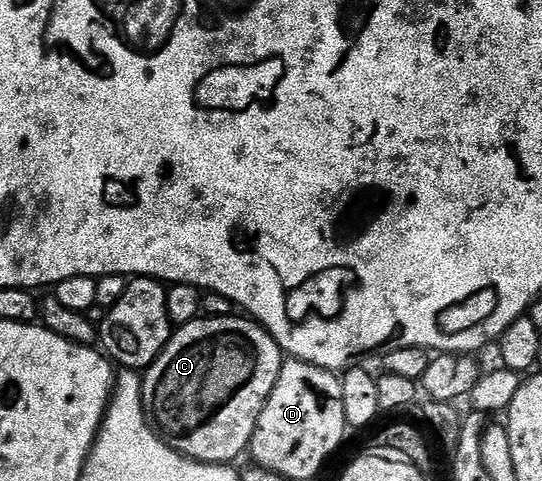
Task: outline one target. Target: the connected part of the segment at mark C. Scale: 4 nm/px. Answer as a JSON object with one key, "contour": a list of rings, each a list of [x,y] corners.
{"contour":[[[199,317],[171,334],[158,360],[142,375],[142,408],[155,431],[174,451],[198,463],[233,464],[247,454],[256,421],[280,377],[284,352],[265,327],[250,317]]]}

